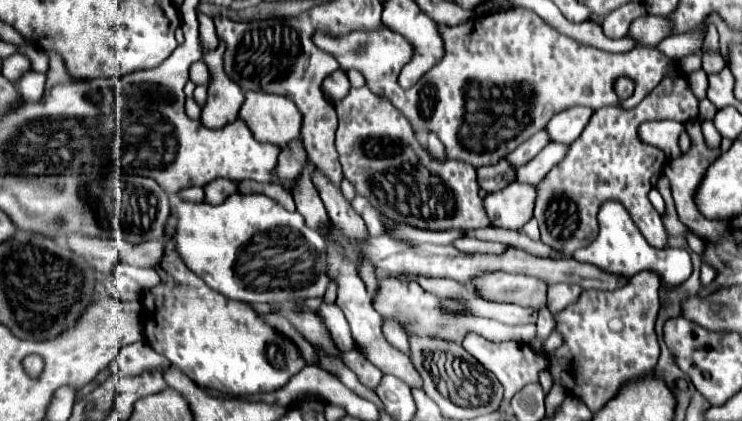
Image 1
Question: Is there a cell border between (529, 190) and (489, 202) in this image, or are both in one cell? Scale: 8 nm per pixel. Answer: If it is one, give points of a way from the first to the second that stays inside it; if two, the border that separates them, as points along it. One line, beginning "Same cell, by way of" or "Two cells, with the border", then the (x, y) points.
Same cell, by way of (510, 202)

